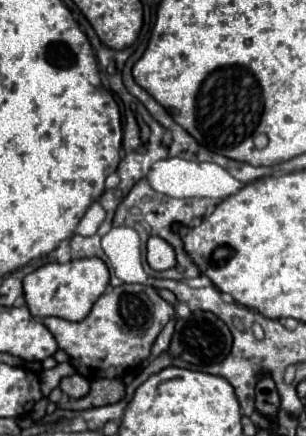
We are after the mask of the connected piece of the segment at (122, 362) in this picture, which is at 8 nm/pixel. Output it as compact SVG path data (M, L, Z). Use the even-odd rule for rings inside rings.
M122 283L100 295L84 321L72 323L58 317L46 317L42 323L50 329L58 347L68 353L76 373L86 379L104 379L124 377L150 355L154 337L146 341L146 333L152 327L152 313L154 305L146 295L144 285Z

